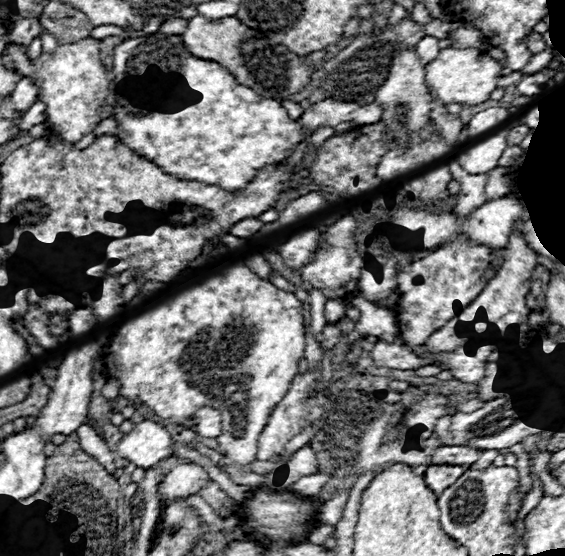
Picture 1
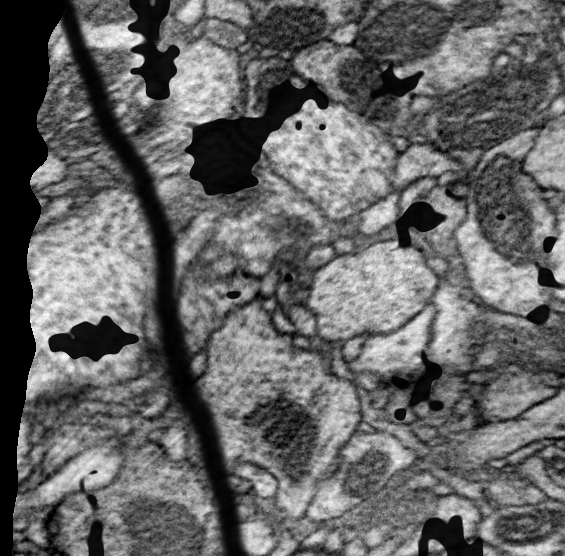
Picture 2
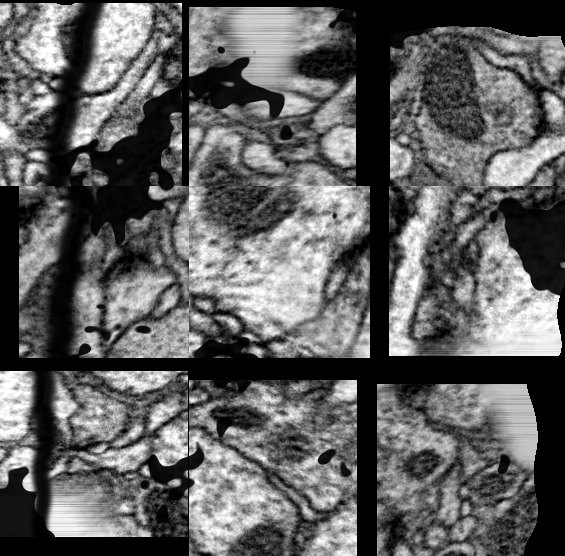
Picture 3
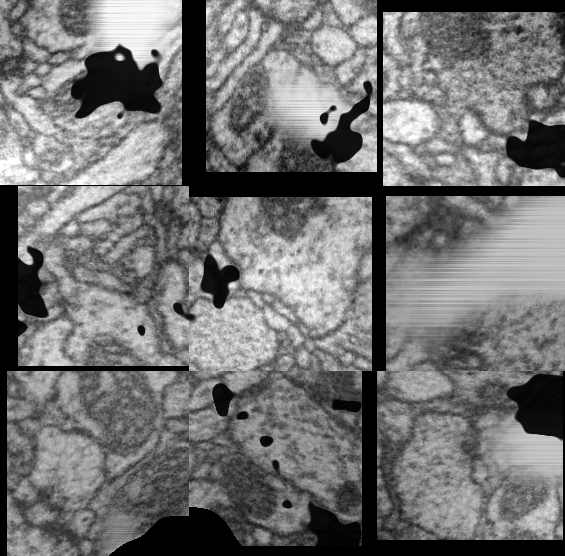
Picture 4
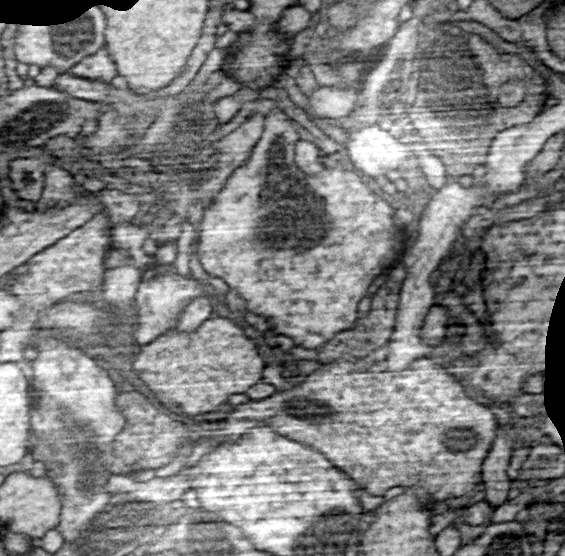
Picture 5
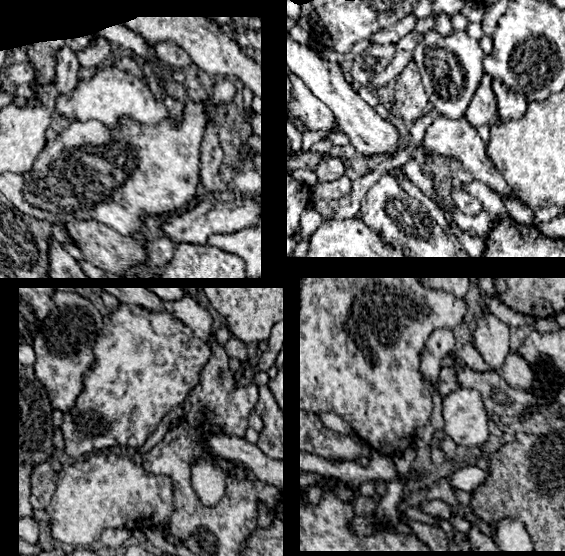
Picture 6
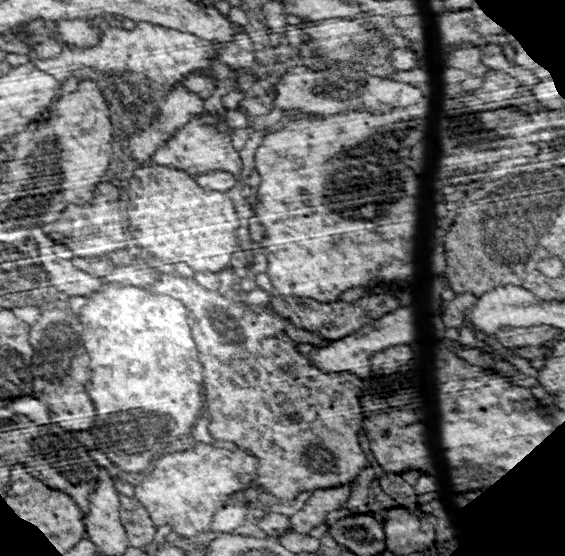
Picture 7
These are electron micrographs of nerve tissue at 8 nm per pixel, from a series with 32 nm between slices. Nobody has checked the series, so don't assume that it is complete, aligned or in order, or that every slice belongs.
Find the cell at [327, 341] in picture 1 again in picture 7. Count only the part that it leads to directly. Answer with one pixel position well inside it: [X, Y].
[253, 107]

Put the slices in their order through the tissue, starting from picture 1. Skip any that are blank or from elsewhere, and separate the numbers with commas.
1, 5, 7, 3, 2, 6, 4

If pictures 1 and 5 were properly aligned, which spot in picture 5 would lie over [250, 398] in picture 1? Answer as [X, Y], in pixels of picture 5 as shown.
[265, 174]

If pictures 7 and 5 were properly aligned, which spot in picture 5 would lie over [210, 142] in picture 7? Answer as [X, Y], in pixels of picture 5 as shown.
[165, 291]

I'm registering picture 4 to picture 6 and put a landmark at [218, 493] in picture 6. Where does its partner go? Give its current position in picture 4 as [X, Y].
[435, 375]

